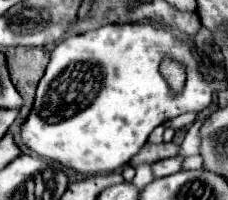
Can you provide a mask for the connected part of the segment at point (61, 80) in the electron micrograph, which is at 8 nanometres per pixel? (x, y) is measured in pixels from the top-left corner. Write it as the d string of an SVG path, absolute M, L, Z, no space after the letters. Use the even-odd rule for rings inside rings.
M154 22L146 24L108 24L84 34L66 36L50 54L44 76L38 82L34 106L20 126L22 144L44 160L58 162L80 174L94 176L124 168L146 144L150 132L184 112L202 112L212 100L212 84L204 82L190 48L174 36L172 30ZM172 58L186 68L186 86L182 94L172 96L166 80L160 76L160 62Z

